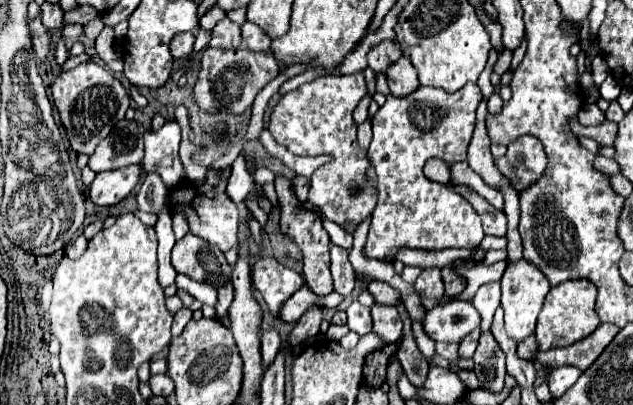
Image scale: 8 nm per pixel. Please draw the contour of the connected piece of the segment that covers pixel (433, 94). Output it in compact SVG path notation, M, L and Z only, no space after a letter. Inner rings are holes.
M476 83L472 85L464 85L464 89L456 91L456 93L446 93L444 89L436 89L436 87L418 87L414 93L410 93L408 97L392 97L388 95L386 97L386 103L378 109L378 113L372 117L372 131L374 131L374 139L368 147L368 159L372 161L374 169L376 169L376 175L378 175L378 205L372 213L372 223L370 223L370 233L368 233L368 241L366 241L366 247L364 247L364 255L370 257L370 259L382 259L382 261L392 261L394 253L400 249L400 247L418 247L418 249L446 249L446 247L478 247L482 237L484 237L484 231L482 231L482 221L480 221L480 215L472 209L472 205L468 205L468 201L464 201L464 197L460 197L458 193L454 193L452 189L448 189L446 185L440 185L440 183L434 183L430 181L424 173L422 173L422 167L426 163L426 159L430 157L443 158L449 164L463 161L466 159L466 147L472 139L472 131L474 131L474 121L476 121L476 107L482 99L482 93L480 93L480 87Z

